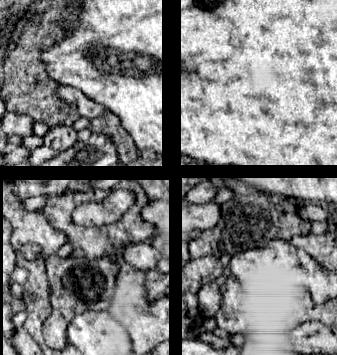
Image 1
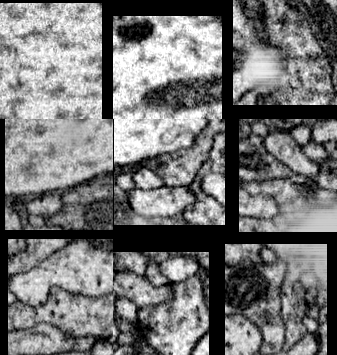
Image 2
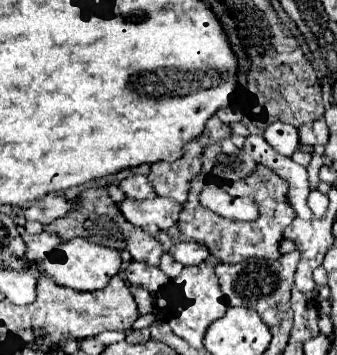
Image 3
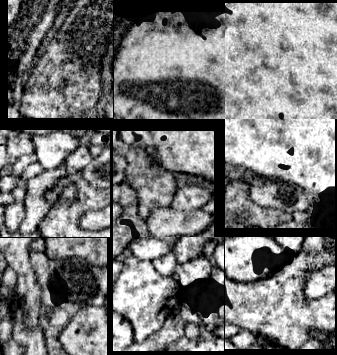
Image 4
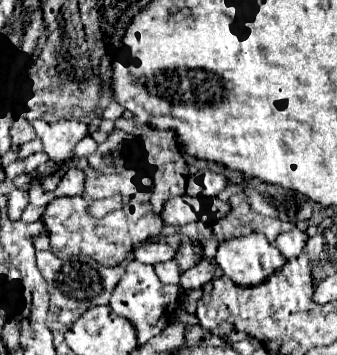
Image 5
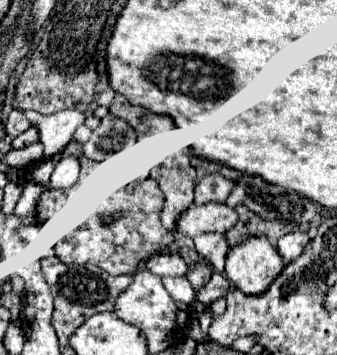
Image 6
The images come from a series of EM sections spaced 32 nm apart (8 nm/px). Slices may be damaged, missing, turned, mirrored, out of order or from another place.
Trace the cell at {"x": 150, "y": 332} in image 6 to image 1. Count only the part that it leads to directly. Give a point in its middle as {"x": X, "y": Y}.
{"x": 148, "y": 321}

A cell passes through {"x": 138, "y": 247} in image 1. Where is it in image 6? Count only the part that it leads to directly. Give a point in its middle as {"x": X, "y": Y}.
{"x": 165, "y": 265}

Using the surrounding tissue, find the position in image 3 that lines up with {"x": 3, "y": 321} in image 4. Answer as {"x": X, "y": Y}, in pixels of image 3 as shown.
{"x": 327, "y": 320}

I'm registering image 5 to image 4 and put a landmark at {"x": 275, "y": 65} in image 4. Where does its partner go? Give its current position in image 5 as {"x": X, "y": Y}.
{"x": 276, "y": 62}

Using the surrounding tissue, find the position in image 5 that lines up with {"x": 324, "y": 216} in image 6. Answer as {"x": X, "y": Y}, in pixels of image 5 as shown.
{"x": 323, "y": 214}

